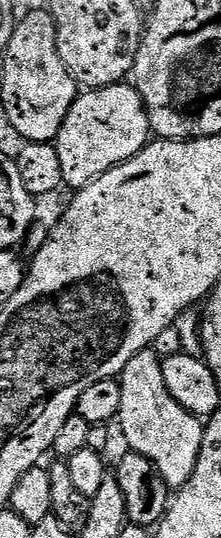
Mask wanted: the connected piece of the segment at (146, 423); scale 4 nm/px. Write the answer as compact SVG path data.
M153 350L135 354L131 362L121 371L121 401L117 410L117 420L125 435L128 451L150 461L153 469L160 474L162 482L170 490L180 490L191 478L195 462L205 433L202 421L193 416L168 393L161 370L162 357Z

